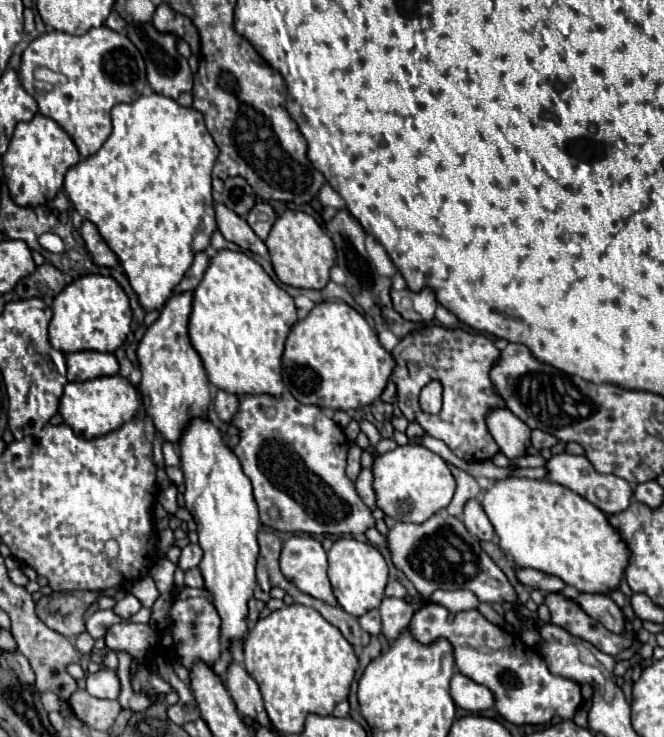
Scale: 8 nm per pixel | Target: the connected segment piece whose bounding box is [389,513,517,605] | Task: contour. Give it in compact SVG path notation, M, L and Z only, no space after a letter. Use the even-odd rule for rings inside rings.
M435 513L421 525L395 523L389 531L389 551L393 563L411 579L423 599L429 599L435 589L469 589L481 601L513 601L517 605L515 591L505 573L489 559L489 555L479 547L479 541L457 517Z

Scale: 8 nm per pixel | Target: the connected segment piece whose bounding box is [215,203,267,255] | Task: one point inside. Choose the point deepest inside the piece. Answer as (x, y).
(234, 228)

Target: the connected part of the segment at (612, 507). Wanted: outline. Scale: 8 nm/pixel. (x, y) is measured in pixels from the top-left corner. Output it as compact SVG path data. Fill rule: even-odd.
M561 453L561 455L553 455L547 465L547 479L553 481L553 483L559 483L559 485L565 485L569 487L571 491L579 493L581 497L585 497L587 501L591 501L593 505L597 505L597 508L605 513L619 513L623 509L629 507L629 501L631 501L631 495L633 495L633 489L631 485L621 479L621 477L615 477L615 475L601 475L593 469L593 465L583 457L583 455L569 455L569 453Z

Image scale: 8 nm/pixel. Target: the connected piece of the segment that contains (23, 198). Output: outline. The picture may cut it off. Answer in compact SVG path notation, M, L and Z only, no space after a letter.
M37 113L31 121L19 123L3 155L3 171L11 199L21 207L37 207L49 203L63 187L65 173L81 161L71 137L49 117Z

